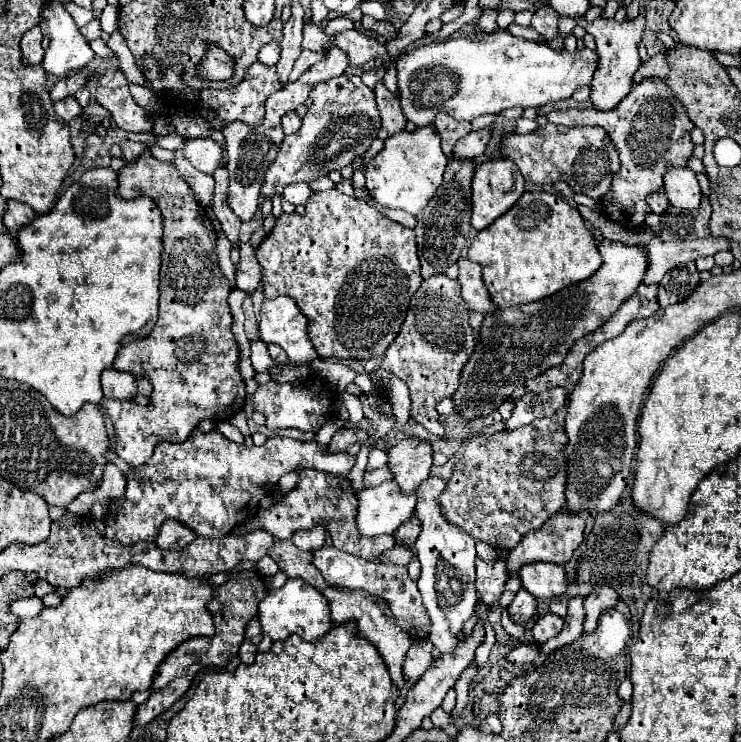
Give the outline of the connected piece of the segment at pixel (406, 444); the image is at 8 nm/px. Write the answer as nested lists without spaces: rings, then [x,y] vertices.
[[[405,438],[389,450],[387,458],[387,464],[393,470],[393,478],[407,494],[429,478],[433,464],[433,448],[427,440]]]

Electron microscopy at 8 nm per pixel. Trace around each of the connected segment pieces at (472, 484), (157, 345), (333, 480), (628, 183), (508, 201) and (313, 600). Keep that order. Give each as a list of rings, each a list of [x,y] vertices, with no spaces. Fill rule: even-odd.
[[[551,418],[533,420],[509,432],[473,436],[453,466],[447,488],[437,498],[443,518],[465,530],[471,538],[483,540],[493,548],[511,550],[527,532],[541,528],[549,516],[563,508],[567,442],[563,426]]]
[[[145,150],[137,160],[129,162],[119,170],[119,188],[117,192],[123,198],[151,196],[163,212],[165,218],[165,248],[161,264],[161,298],[159,298],[159,320],[153,326],[153,332],[139,340],[127,344],[119,358],[115,358],[113,368],[129,372],[133,376],[143,376],[151,382],[151,406],[134,406],[132,402],[101,400],[99,408],[111,418],[115,426],[115,452],[129,466],[143,466],[149,462],[155,446],[159,442],[185,442],[187,436],[197,428],[205,418],[209,420],[229,420],[243,410],[245,404],[245,382],[239,374],[239,350],[231,332],[231,310],[227,296],[231,292],[229,280],[217,266],[215,258],[215,228],[207,218],[205,210],[195,202],[193,190],[181,178],[179,170],[173,164],[157,160],[151,150]]]
[[[297,470],[297,472],[301,476],[299,486],[287,492],[281,500],[273,502],[271,508],[257,512],[259,522],[263,522],[263,528],[269,534],[273,534],[277,540],[291,540],[295,530],[311,530],[317,524],[323,524],[333,540],[333,546],[339,546],[339,550],[347,550],[355,556],[373,562],[377,562],[385,550],[395,546],[393,535],[367,538],[357,532],[357,494],[347,478],[331,476],[315,470]]]
[[[659,76],[645,78],[641,84],[635,84],[633,90],[619,102],[619,106],[615,110],[609,110],[609,112],[599,112],[599,110],[593,110],[593,108],[553,110],[553,112],[547,114],[547,120],[555,122],[555,124],[563,124],[563,126],[601,126],[607,132],[607,136],[611,138],[611,142],[615,144],[615,148],[619,152],[621,168],[619,168],[619,172],[615,172],[615,176],[611,180],[611,188],[599,200],[597,210],[599,210],[599,214],[603,214],[611,222],[619,222],[627,230],[645,228],[645,218],[651,212],[651,208],[645,202],[647,194],[651,194],[651,192],[655,192],[663,186],[663,174],[667,172],[667,168],[687,166],[687,162],[693,154],[693,148],[695,148],[695,144],[691,142],[691,130],[695,128],[695,124],[689,120],[685,106],[673,96],[671,88]]]
[[[499,158],[499,160],[489,160],[489,162],[479,164],[475,168],[473,184],[471,184],[471,204],[473,204],[471,226],[475,230],[483,230],[489,224],[493,224],[523,196],[525,192],[523,186],[525,186],[525,180],[519,174],[519,168],[509,158]]]
[[[289,578],[283,588],[267,594],[267,598],[259,604],[259,622],[263,634],[271,636],[273,640],[287,640],[291,634],[301,636],[303,640],[317,640],[333,628],[327,598],[301,578]]]

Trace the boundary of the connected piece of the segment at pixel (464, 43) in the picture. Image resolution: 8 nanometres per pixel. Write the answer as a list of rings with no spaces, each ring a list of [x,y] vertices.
[[[497,30],[491,34],[475,32],[461,38],[449,38],[445,42],[431,42],[415,48],[413,52],[403,54],[397,62],[397,84],[399,84],[399,100],[405,118],[417,126],[431,126],[439,112],[451,114],[455,120],[473,120],[483,114],[499,114],[507,108],[521,106],[545,106],[557,100],[571,98],[579,86],[589,86],[593,72],[597,66],[597,52],[593,50],[577,50],[569,54],[567,50],[555,52],[547,44],[527,42],[509,32]]]

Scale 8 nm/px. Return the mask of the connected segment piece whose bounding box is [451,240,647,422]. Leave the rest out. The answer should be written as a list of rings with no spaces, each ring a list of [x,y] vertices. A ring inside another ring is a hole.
[[[605,240],[599,244],[599,252],[603,264],[591,278],[571,284],[549,298],[523,306],[499,308],[483,318],[475,350],[465,362],[459,386],[451,396],[455,412],[463,420],[471,422],[479,416],[493,414],[517,386],[559,366],[575,340],[597,330],[631,294],[635,294],[647,270],[645,250]]]

